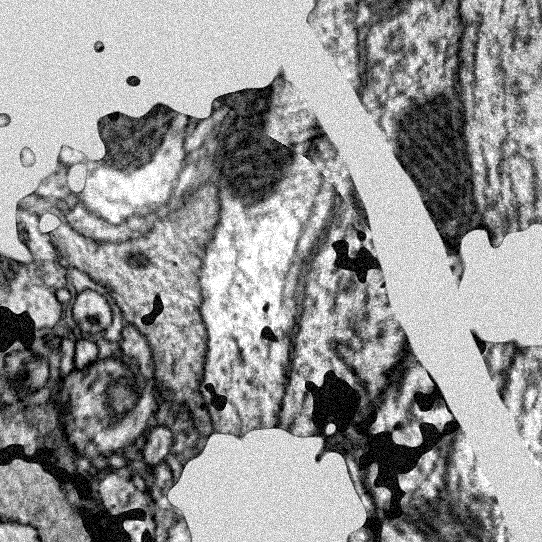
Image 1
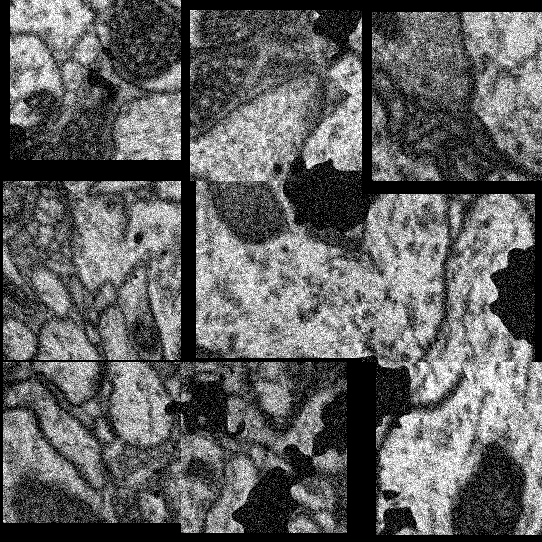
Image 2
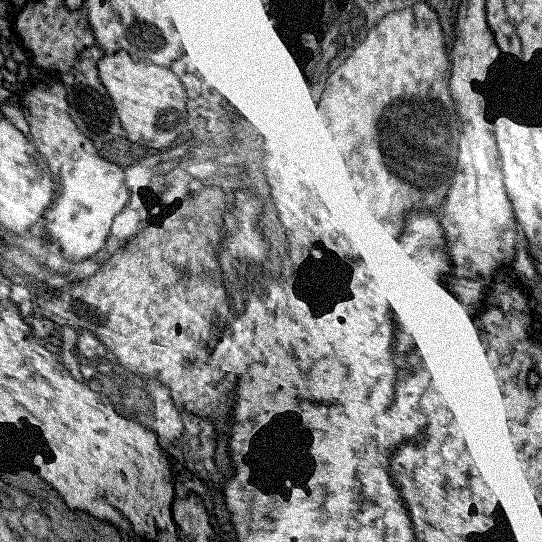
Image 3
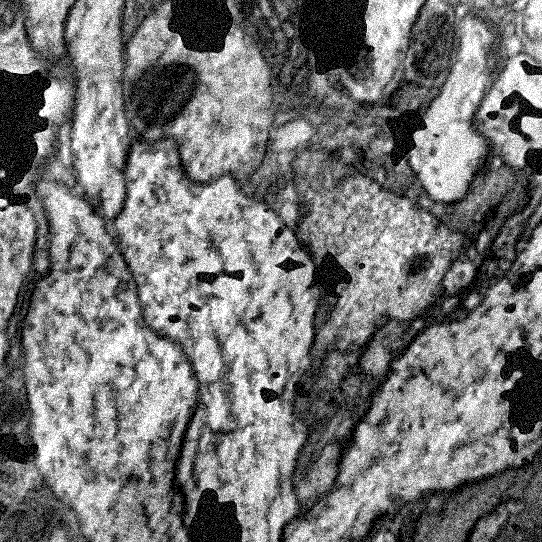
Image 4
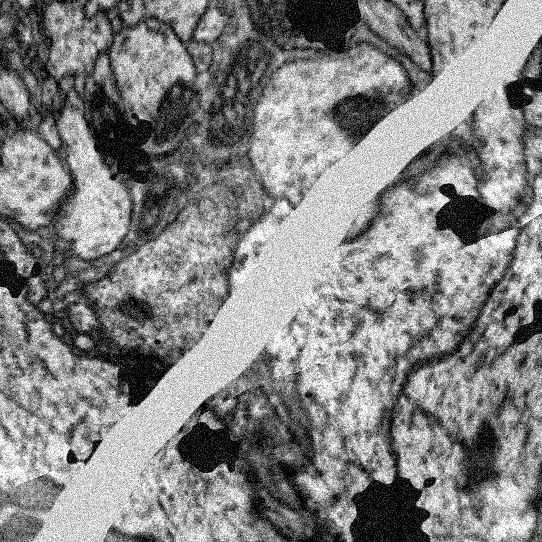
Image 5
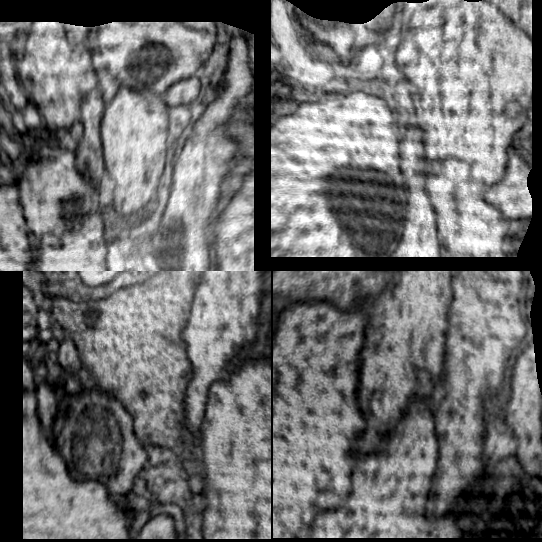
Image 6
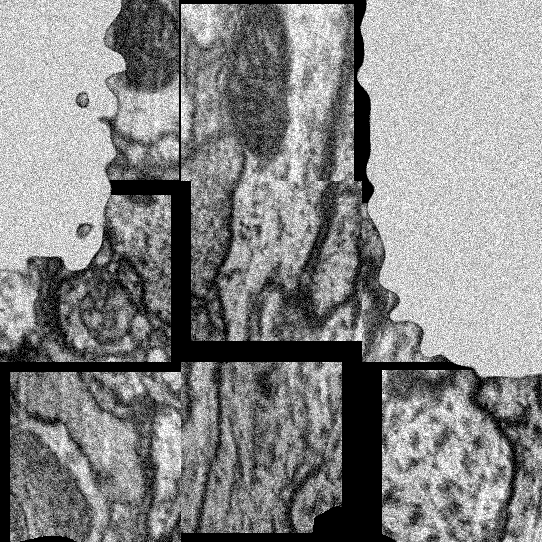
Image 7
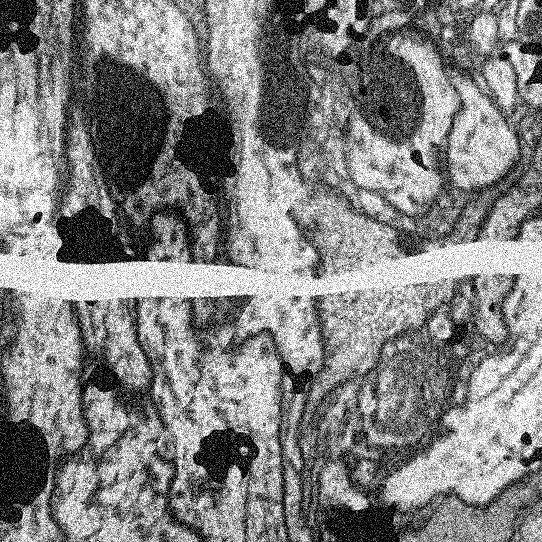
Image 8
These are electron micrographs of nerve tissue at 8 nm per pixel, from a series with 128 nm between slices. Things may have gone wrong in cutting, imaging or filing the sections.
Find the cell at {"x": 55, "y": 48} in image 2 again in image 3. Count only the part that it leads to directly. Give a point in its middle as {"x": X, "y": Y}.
{"x": 147, "y": 13}

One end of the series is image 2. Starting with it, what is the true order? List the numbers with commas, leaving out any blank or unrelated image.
2, 5, 4, 3, 6, 8, 7, 1

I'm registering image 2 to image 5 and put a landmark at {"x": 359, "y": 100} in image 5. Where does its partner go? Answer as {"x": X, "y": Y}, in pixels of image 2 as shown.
{"x": 205, "y": 469}

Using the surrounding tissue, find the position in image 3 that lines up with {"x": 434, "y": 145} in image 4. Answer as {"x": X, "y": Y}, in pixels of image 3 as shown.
{"x": 97, "y": 206}

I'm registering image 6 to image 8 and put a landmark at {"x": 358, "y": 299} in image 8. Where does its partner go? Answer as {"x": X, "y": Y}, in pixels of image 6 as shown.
{"x": 144, "y": 357}

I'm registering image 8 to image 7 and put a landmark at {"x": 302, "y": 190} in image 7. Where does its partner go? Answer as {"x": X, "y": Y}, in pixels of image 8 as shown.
{"x": 254, "y": 210}

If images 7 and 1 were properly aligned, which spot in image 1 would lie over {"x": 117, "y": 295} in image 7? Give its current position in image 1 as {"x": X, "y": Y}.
{"x": 131, "y": 377}

